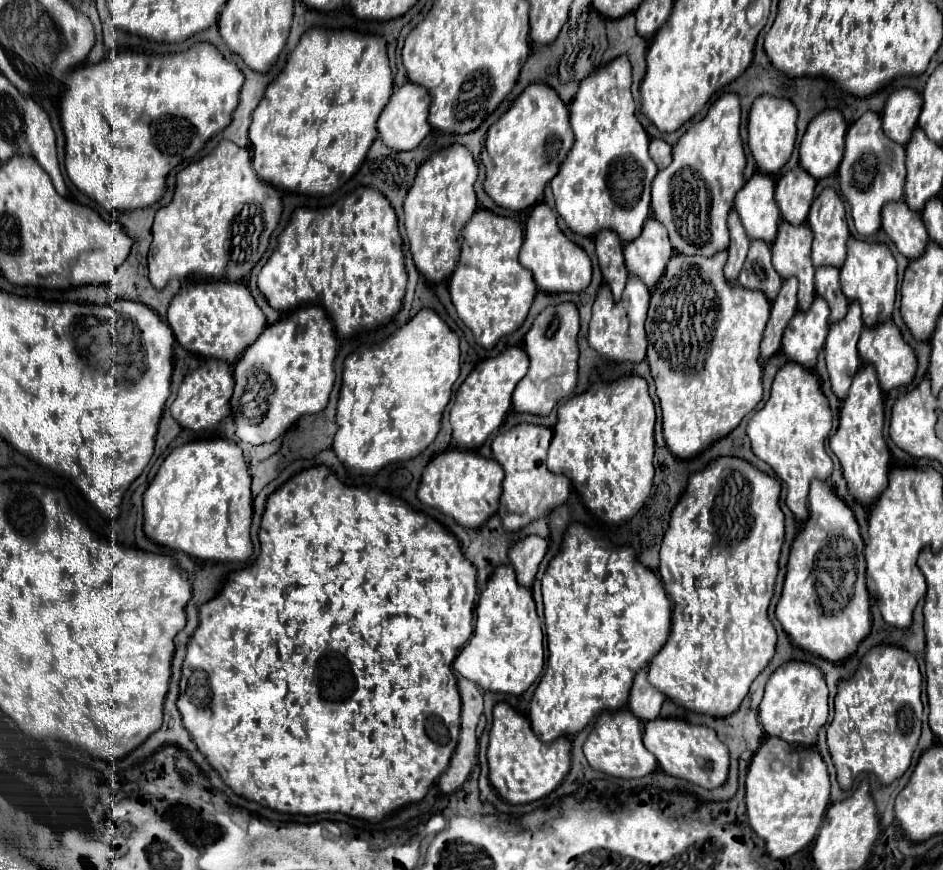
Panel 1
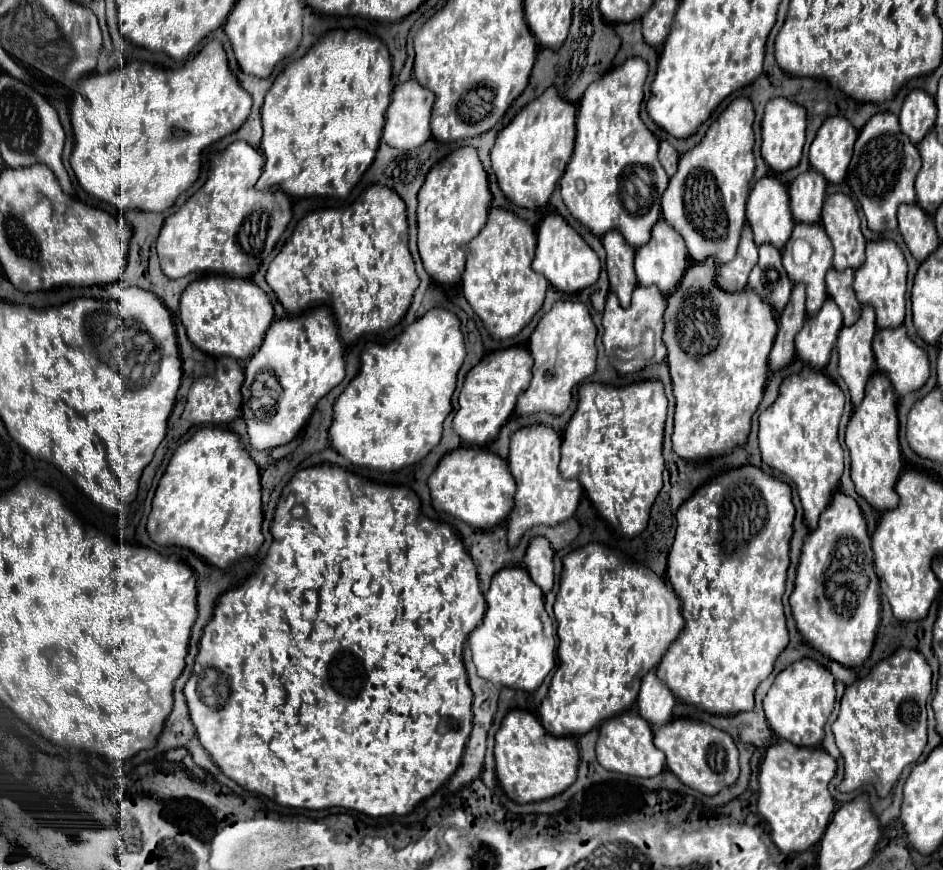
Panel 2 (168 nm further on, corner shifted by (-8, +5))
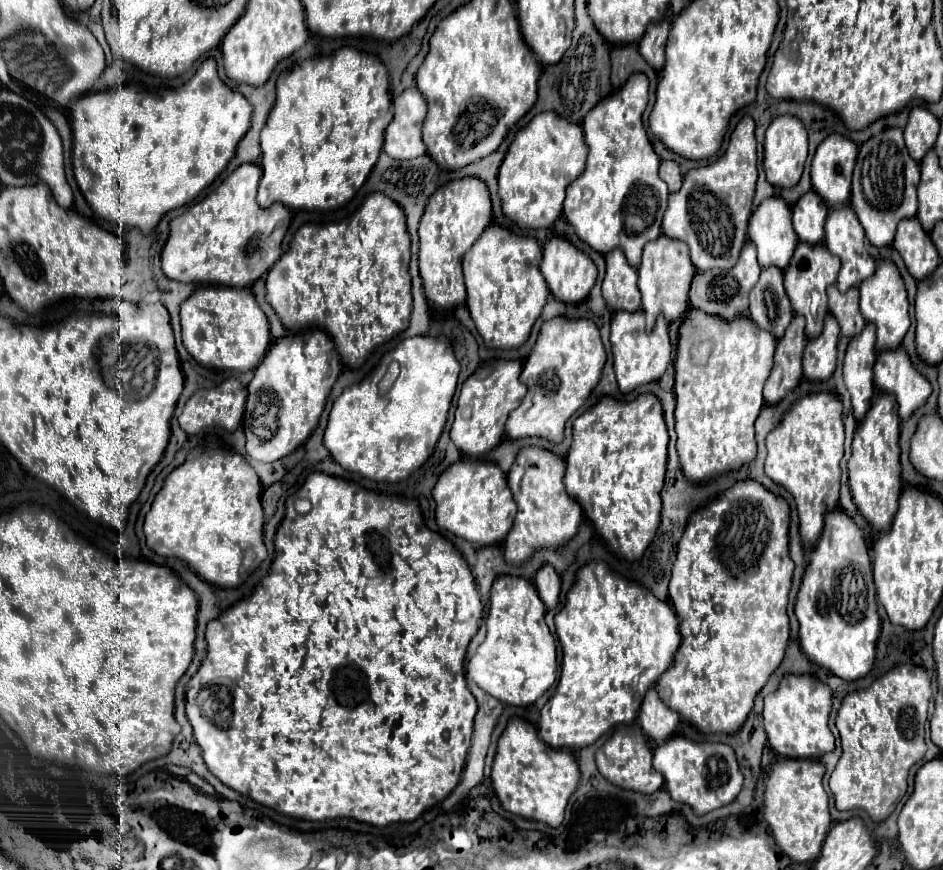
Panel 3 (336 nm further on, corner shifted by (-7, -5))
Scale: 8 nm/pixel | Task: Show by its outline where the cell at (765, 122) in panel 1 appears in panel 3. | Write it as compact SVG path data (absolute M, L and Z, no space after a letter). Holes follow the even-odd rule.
M790 114L774 118L774 122L766 130L766 140L764 140L764 170L768 182L778 188L796 186L802 176L806 156L808 156L808 134L804 124Z

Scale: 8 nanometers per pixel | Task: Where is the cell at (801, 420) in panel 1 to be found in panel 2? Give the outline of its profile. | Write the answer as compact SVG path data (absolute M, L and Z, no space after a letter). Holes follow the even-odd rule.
M803 370L801 374L785 378L775 404L759 416L759 448L763 454L763 462L783 472L795 482L797 494L805 510L805 522L811 530L817 528L819 516L827 508L833 492L837 490L839 478L843 474L843 448L837 436L839 420L843 414L843 404L845 404L845 394L829 376L825 376L823 372L815 372L815 370Z

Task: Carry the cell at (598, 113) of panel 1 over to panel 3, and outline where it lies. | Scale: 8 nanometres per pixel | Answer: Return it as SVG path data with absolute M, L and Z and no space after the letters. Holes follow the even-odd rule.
M636 72L620 90L600 100L600 104L596 104L592 112L588 112L588 116L582 122L584 142L588 146L586 170L566 188L564 200L564 216L582 242L586 242L602 254L610 252L612 248L622 248L628 264L632 264L634 268L640 264L644 244L656 240L662 234L662 214L668 206L668 188L658 176L660 158L656 156L646 136L646 130L642 128L642 112L646 108L646 102L648 78L642 72Z

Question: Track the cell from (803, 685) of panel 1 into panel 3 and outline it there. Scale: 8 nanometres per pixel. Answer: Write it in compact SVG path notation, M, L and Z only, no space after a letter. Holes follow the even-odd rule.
M788 674L776 692L764 698L764 728L768 744L786 758L820 758L834 750L834 736L828 730L832 690L810 674Z

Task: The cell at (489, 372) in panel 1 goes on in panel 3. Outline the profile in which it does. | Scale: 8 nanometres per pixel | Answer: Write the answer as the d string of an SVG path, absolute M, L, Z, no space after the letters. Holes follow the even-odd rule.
M490 360L484 362L464 384L458 398L456 420L450 428L450 438L456 448L468 456L484 456L502 442L508 414L520 404L526 386L518 380L522 364L518 360Z

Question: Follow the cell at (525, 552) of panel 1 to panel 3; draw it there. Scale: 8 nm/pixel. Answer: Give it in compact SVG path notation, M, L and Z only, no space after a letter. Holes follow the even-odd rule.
M544 564L534 576L534 584L536 584L538 596L546 604L546 608L556 608L558 596L560 596L560 576L558 576L558 572L550 564Z

